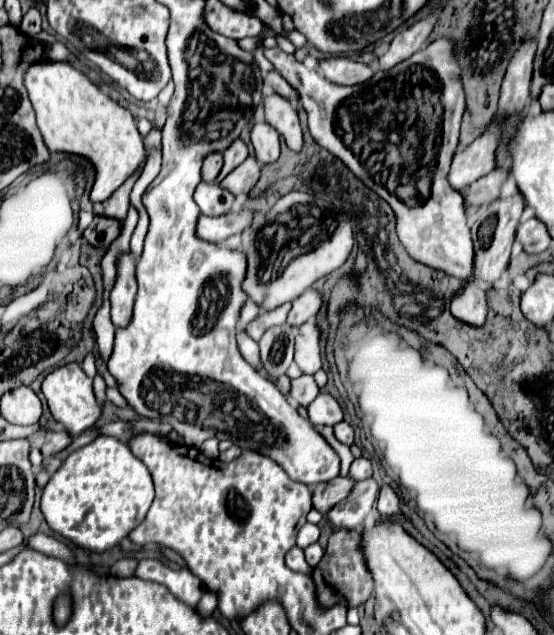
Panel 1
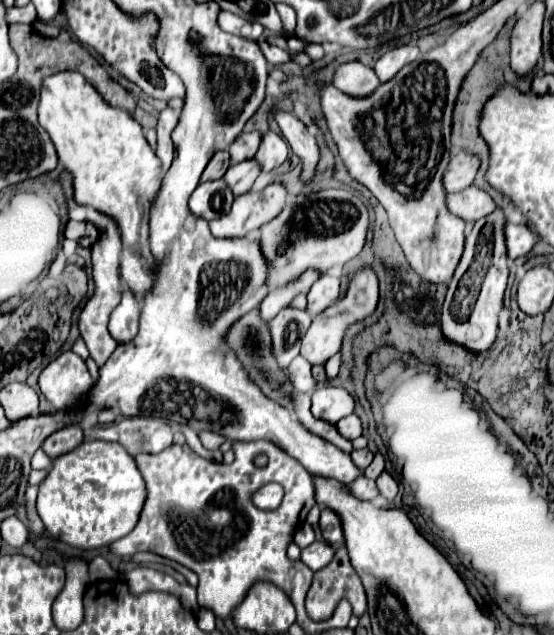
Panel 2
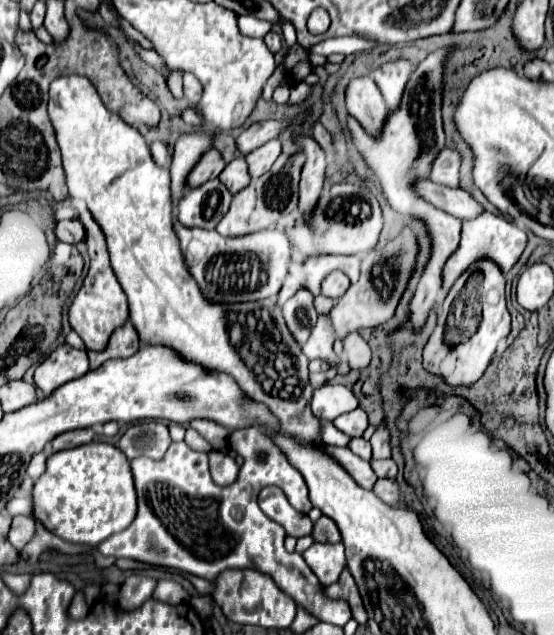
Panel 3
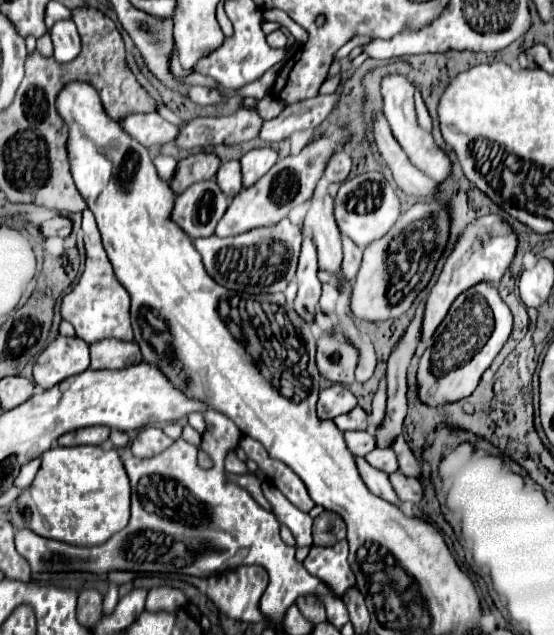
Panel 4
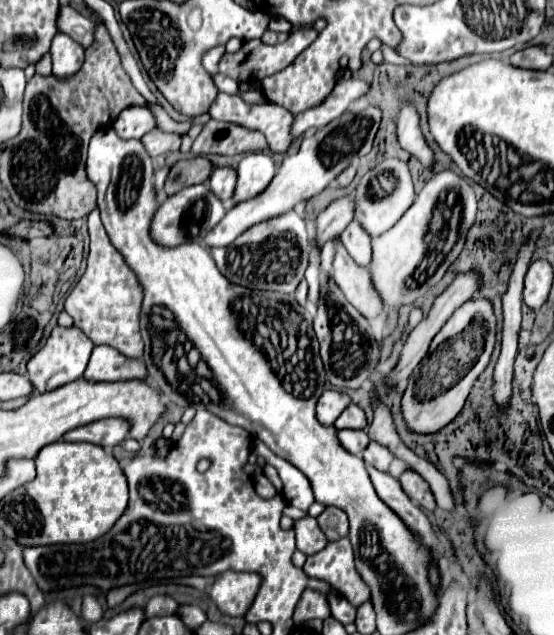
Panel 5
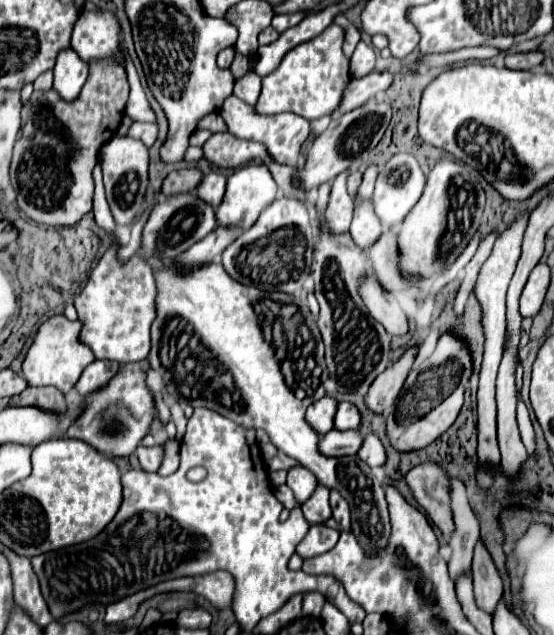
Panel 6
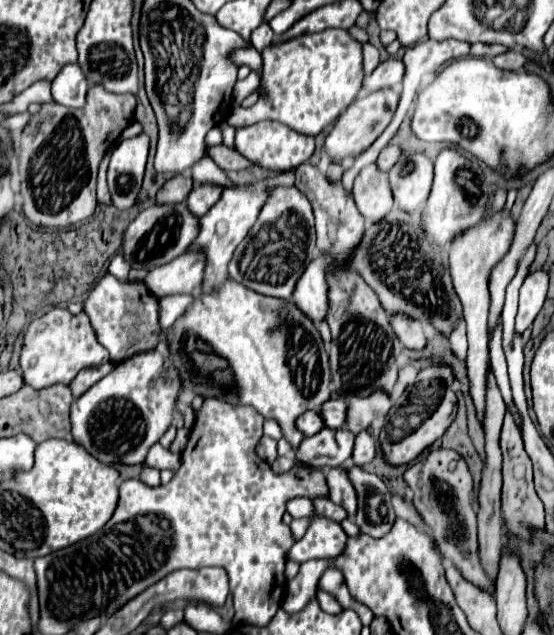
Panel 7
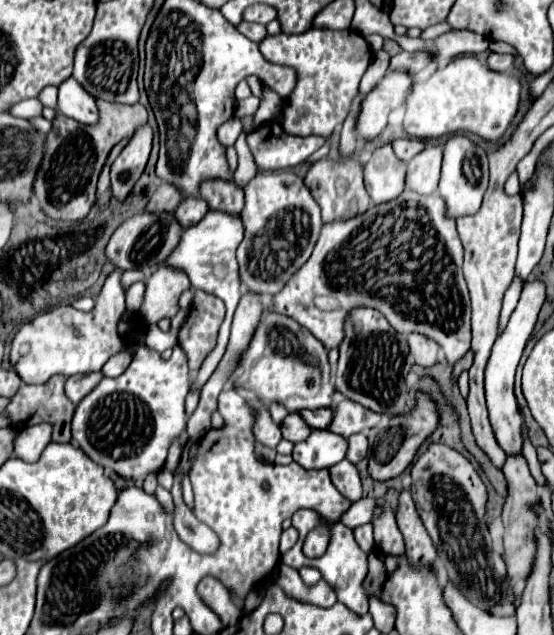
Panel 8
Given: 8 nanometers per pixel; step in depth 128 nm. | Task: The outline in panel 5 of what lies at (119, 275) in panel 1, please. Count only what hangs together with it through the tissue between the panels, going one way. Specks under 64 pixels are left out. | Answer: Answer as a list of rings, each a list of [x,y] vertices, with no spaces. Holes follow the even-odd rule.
[[[94,346],[84,372],[84,378],[94,382],[116,382],[116,380],[132,380],[146,378],[146,368],[140,358],[128,358],[112,346]]]

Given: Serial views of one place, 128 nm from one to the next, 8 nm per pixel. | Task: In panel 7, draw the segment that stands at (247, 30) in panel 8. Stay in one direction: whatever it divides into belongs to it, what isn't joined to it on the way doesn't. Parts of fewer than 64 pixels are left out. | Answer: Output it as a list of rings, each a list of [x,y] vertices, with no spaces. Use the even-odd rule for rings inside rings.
[[[264,22],[260,28],[256,28],[256,32],[252,32],[252,46],[254,46],[258,52],[266,50],[274,40],[276,40],[276,36],[274,36],[272,28],[270,28],[266,22]]]

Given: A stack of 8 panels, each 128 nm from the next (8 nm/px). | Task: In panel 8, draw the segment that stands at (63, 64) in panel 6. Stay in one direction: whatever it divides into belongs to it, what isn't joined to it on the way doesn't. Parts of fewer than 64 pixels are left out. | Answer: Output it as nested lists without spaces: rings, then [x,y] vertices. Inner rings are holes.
[[[72,76],[58,86],[58,110],[82,124],[94,124],[98,120],[94,98]]]

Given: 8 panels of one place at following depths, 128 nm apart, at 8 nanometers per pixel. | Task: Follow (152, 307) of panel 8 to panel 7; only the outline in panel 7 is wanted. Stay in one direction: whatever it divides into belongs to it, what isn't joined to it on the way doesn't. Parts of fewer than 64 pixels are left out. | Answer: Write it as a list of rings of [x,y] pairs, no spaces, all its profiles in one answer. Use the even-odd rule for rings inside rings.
[[[190,250],[172,262],[150,270],[144,282],[156,298],[166,294],[190,294],[190,290],[198,288],[204,280],[204,264],[206,256],[202,252]]]

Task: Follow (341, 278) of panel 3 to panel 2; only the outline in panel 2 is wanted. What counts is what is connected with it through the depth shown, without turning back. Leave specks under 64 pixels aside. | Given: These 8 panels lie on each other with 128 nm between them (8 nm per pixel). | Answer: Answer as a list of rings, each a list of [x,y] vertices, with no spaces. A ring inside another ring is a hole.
[[[324,274],[320,276],[310,292],[308,292],[308,306],[306,306],[306,312],[310,316],[316,316],[320,312],[324,312],[328,306],[332,306],[338,298],[338,292],[340,292],[340,278],[338,274]]]

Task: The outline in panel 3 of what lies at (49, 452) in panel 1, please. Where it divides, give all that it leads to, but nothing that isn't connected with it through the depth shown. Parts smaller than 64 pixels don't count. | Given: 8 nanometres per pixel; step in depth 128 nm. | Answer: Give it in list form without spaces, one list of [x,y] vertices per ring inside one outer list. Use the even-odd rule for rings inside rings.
[[[82,428],[82,430],[70,430],[64,434],[58,434],[50,444],[50,452],[60,452],[68,448],[76,448],[82,444],[88,444],[94,438],[94,428]]]

